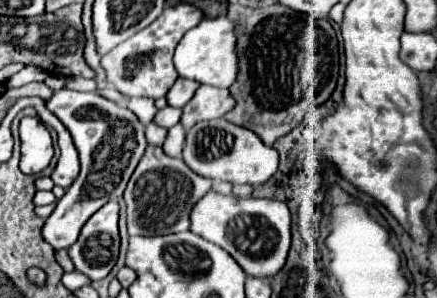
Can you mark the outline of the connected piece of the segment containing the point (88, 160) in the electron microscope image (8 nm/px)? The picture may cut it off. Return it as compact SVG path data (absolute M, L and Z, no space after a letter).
M49 75L45 83L55 91L55 95L47 101L47 107L69 129L81 159L79 177L57 201L53 215L45 221L43 227L43 239L53 249L59 251L69 249L77 241L81 227L95 211L99 211L107 201L119 199L123 195L127 181L131 179L139 159L145 153L147 141L145 141L145 127L141 125L137 115L127 107L119 107L117 103L105 99L99 93L81 93L63 89L63 81L57 75Z

